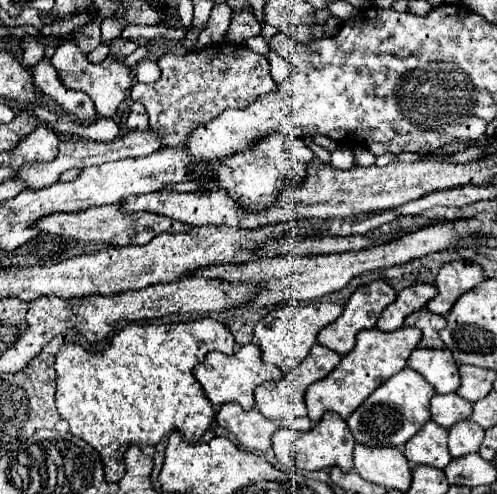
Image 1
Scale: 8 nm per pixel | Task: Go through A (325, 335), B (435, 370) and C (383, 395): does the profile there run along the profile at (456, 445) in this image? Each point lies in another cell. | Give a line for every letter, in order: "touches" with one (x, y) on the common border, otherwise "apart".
A: apart
B: apart
C: apart

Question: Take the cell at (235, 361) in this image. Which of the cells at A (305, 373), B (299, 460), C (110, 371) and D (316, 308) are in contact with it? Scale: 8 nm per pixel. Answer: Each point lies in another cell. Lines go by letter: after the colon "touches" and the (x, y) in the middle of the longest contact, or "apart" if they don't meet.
A: touches (263, 383)
B: apart
C: touches (199, 382)
D: touches (264, 361)

